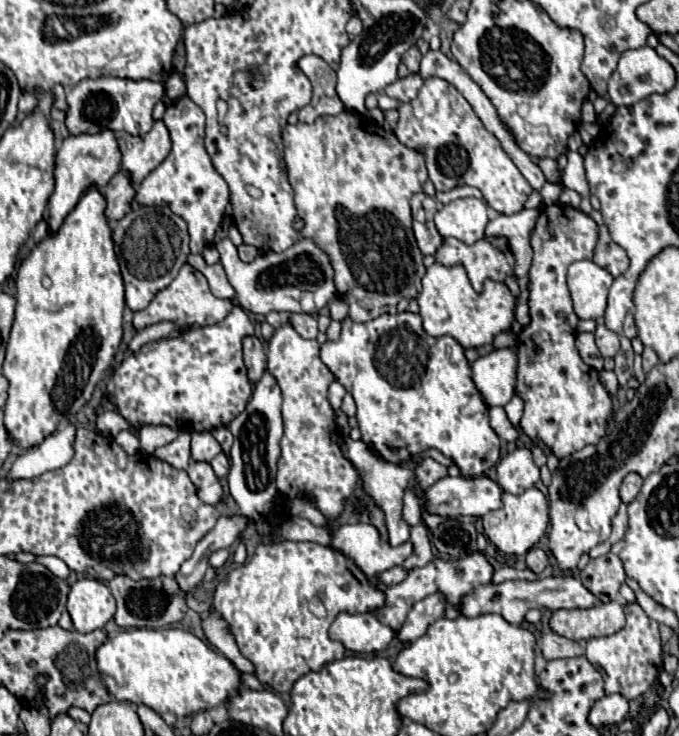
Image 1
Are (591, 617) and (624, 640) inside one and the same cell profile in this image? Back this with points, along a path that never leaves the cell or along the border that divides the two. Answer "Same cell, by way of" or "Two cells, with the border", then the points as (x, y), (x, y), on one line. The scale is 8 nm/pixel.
Two cells, with the border (584, 642), (590, 640), (590, 638), (611, 636), (624, 628), (626, 625), (626, 615), (623, 602)

